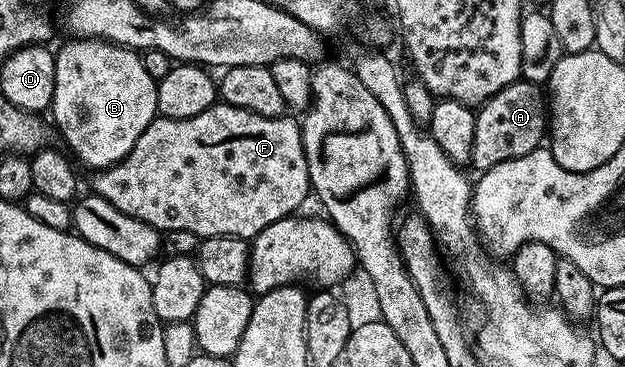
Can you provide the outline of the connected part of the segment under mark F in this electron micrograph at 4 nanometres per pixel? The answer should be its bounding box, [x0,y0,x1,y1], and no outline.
[92,103,310,238]

